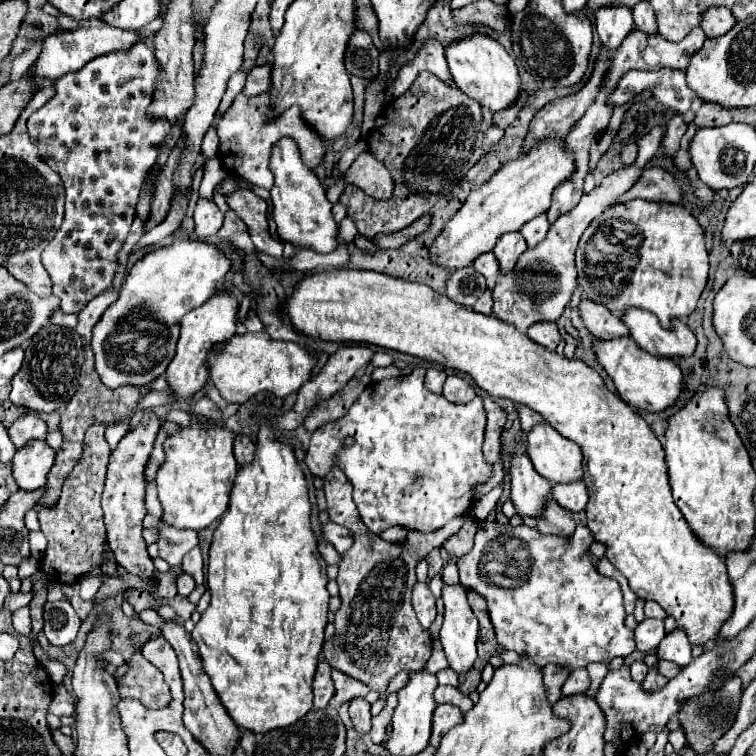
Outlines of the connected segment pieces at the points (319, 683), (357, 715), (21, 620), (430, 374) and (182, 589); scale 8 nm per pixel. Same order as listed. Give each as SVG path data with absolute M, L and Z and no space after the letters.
M323 660L317 666L315 672L315 680L313 680L313 710L321 710L329 704L331 696L333 696L335 688L333 688L333 680L331 680L331 666Z
M355 698L349 704L349 716L353 720L353 728L359 732L359 736L367 734L371 730L371 712L369 704L363 698Z
M19 608L13 612L13 630L17 634L23 634L31 638L31 618L29 618L29 608Z
M429 368L429 370L427 370L427 374L425 374L425 386L427 386L427 388L429 388L431 392L437 392L437 394L441 394L445 378L447 378L445 370L437 370L437 368Z
M181 574L177 578L177 590L179 590L181 596L189 596L193 588L195 588L195 580L189 574Z

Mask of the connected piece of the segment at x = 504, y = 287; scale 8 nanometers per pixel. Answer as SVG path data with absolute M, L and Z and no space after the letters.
M653 128L647 136L639 138L639 156L637 162L631 166L625 166L609 176L603 178L603 182L589 194L583 194L581 202L567 214L559 216L559 220L555 220L545 236L545 240L541 240L541 244L537 244L535 248L527 248L515 268L507 274L499 274L495 288L493 288L493 316L515 326L519 332L527 332L527 328L535 322L541 320L559 320L559 316L563 314L565 306L569 304L569 298L575 290L575 280L577 280L577 270L575 270L575 250L577 250L577 242L581 238L581 234L585 232L585 228L599 216L603 214L609 206L613 206L617 202L617 198L627 192L635 180L641 176L643 166L651 160L651 156L659 150L661 146L661 138L663 138L665 128Z

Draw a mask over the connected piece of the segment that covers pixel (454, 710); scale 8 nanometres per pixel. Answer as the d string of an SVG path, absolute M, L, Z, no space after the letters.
M439 704L433 714L433 734L431 734L431 746L439 748L439 742L443 734L447 734L453 726L463 722L463 712L453 704Z

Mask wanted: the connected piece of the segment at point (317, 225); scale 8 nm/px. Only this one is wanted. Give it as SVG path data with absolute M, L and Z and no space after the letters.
M291 138L279 140L271 154L271 170L275 184L271 188L273 220L277 224L277 236L297 248L307 248L319 254L329 254L337 248L337 222L331 214L331 202L325 196L325 188L319 184L311 168L299 160L297 144Z

